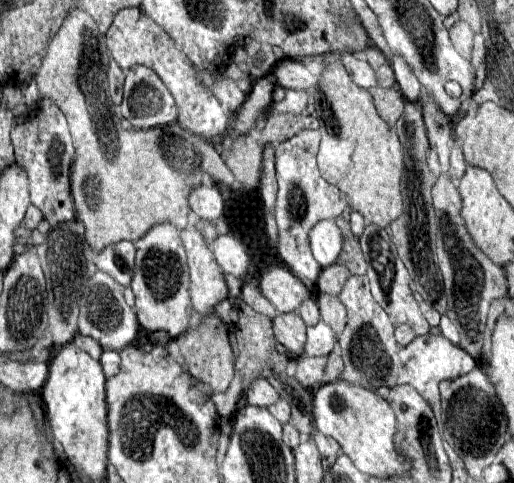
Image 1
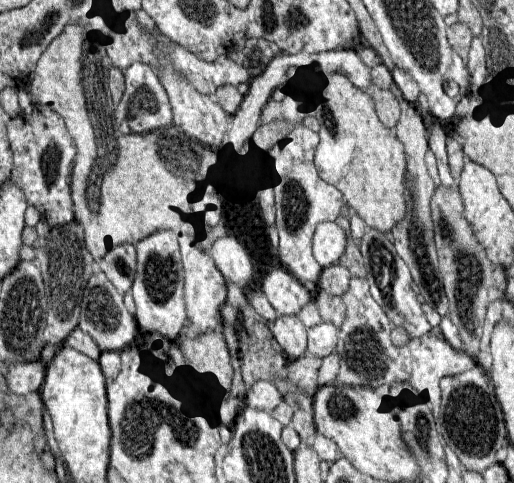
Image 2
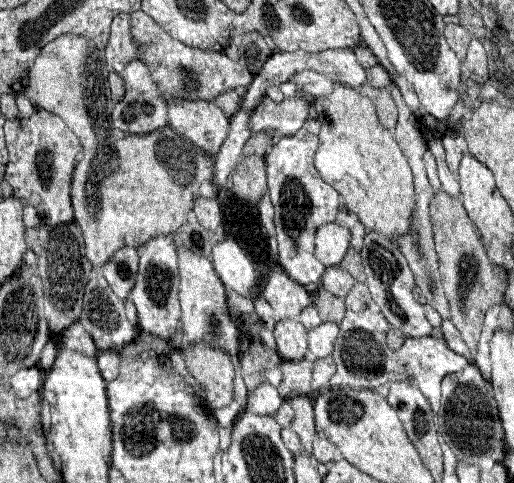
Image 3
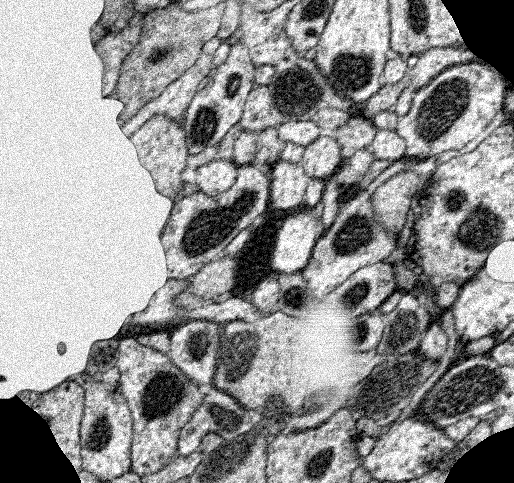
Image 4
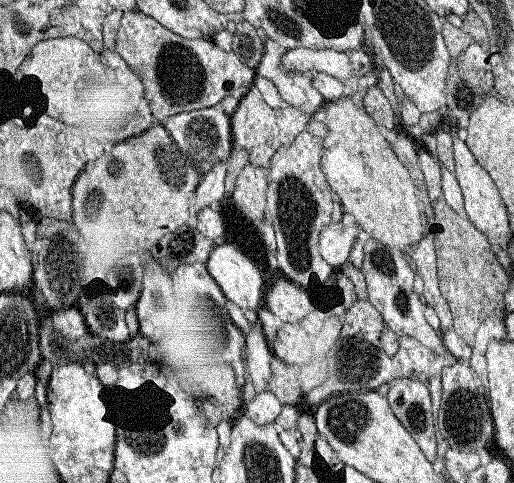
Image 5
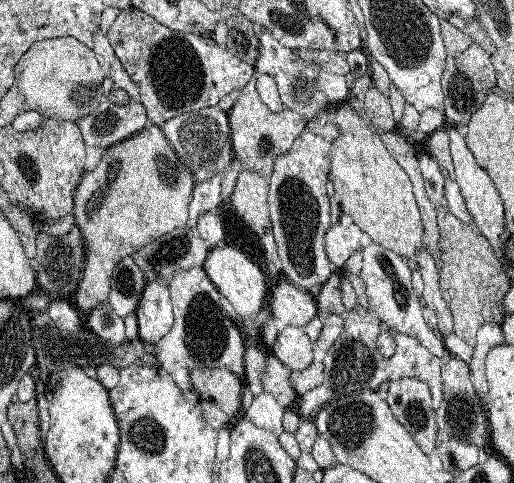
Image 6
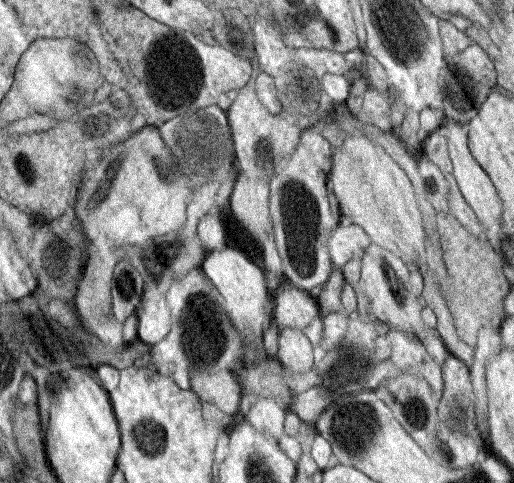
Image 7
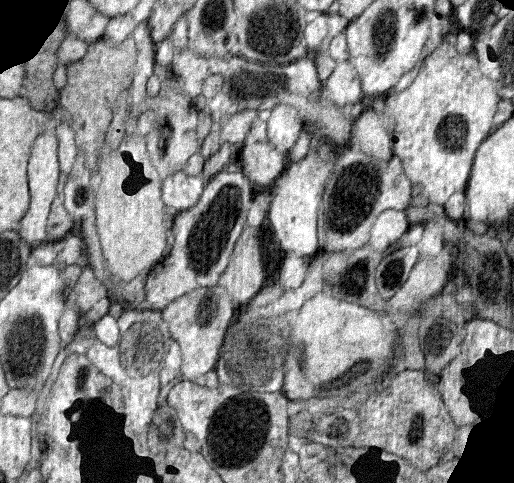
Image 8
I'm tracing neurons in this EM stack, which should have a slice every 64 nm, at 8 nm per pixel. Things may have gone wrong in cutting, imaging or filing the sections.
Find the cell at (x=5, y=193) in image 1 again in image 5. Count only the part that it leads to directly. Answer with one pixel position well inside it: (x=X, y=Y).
(x=0, y=262)

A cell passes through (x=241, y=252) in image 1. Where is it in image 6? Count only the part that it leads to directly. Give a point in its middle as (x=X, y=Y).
(x=241, y=281)

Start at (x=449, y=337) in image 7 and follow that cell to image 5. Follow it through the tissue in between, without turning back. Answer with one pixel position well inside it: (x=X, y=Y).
(x=424, y=254)

